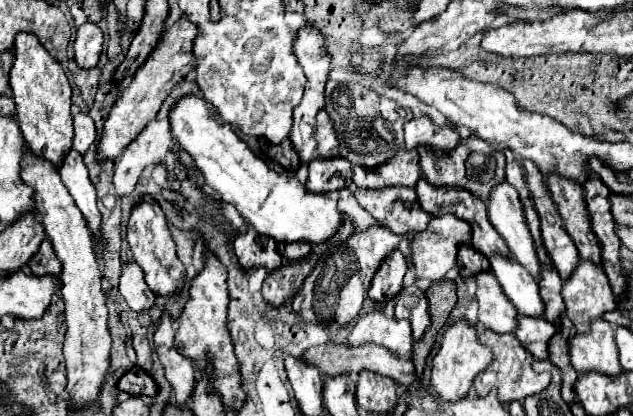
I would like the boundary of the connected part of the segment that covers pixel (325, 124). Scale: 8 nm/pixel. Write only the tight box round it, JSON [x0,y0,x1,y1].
[316,110,338,158]

